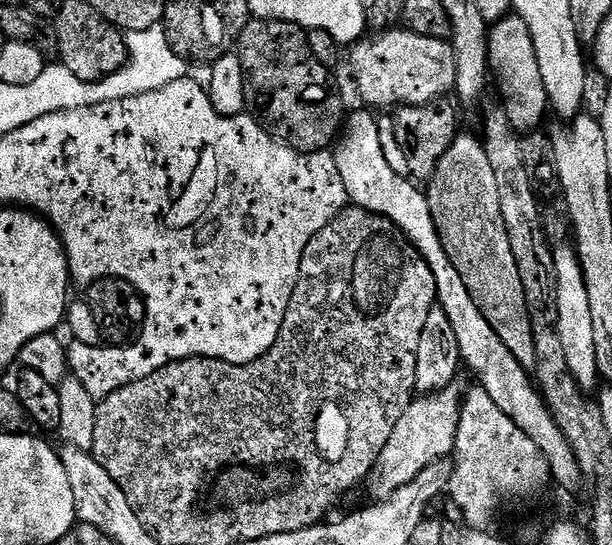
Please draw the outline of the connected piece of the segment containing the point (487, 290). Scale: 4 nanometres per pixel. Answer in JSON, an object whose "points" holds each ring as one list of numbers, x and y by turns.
{"points":[[457,134,456,140,452,142,450,149,446,149,442,161,436,166,436,172,427,180,428,204,446,253,458,269,466,289,470,289,478,309,486,317,486,321,490,321,490,325,498,333,502,343,510,349,510,353,514,353,516,360,524,367,532,369,535,368,537,362,536,333,532,328,530,309,526,301,522,277,518,273,514,249,510,245,510,233,506,229,506,221,502,217,502,201,498,195,498,177,494,177,494,165,490,165,490,157,486,153,483,142,472,135,464,134]]}

